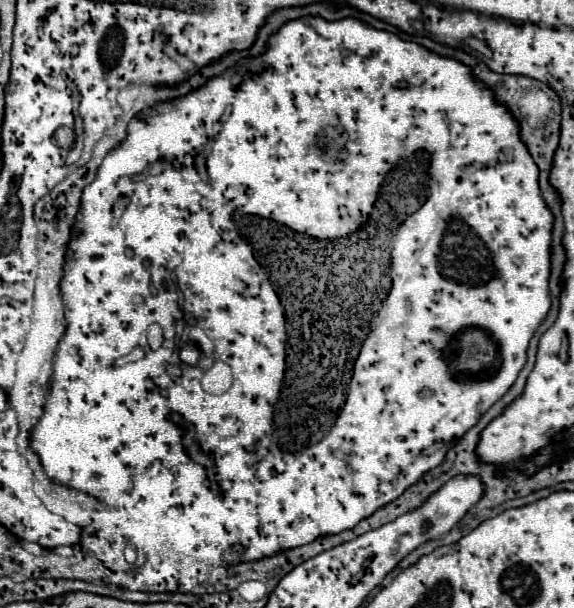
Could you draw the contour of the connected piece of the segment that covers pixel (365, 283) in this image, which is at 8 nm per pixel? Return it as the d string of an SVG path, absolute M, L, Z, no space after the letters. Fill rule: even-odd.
M296 19L272 35L268 47L258 59L240 61L240 67L236 65L224 75L210 79L190 95L148 109L144 119L132 119L126 139L106 155L96 179L84 189L82 209L76 217L60 283L68 329L54 357L52 391L44 415L32 429L30 447L38 453L50 479L94 495L118 513L116 519L104 525L106 531L86 531L82 535L86 547L94 549L98 557L100 549L124 549L130 539L136 549L182 551L182 555L204 563L236 565L306 545L320 535L352 529L360 519L400 497L426 471L440 465L450 445L510 389L526 363L530 337L550 309L548 249L554 219L538 189L538 167L518 137L518 123L494 101L492 91L472 79L466 65L438 57L416 43L402 41L394 33L372 29L358 19ZM180 293L184 297L186 319L194 319L214 343L212 355L204 357L200 367L194 369L182 365L178 357L172 359L180 343L174 329L168 343L172 351L164 349L164 345L158 351L150 351L146 343L150 323L158 323L164 329L164 297L178 299ZM466 325L486 329L496 341L502 359L496 373L478 379L460 379L448 371L446 347ZM134 347L142 347L146 357L116 367L114 361L128 355ZM214 361L226 361L232 367L234 383L226 393L206 397L206 391L200 387L200 377ZM186 425L196 429L202 451L214 455L214 481L202 463L190 459L182 443L186 431L180 427Z

